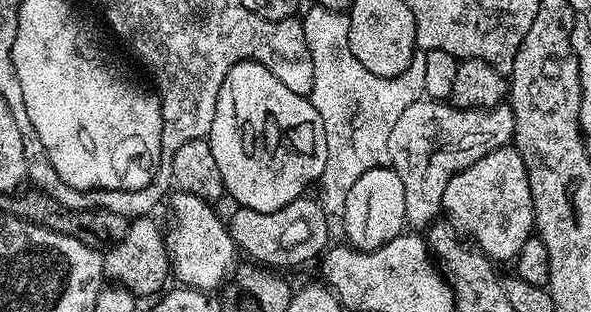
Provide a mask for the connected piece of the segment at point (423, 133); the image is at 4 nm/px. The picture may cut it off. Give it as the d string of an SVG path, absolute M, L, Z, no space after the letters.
M425 100L420 105L414 104L403 108L403 116L399 116L399 120L395 120L395 128L391 128L389 160L391 169L397 173L399 180L403 180L403 196L407 200L406 223L413 228L419 228L415 226L425 228L434 221L433 213L438 213L441 197L445 191L446 175L441 174L441 170L445 170L444 172L452 171L454 168L462 170L475 164L475 160L484 154L507 145L510 144L505 138L501 138L501 110L498 108L497 114L465 114L462 109L445 100Z

